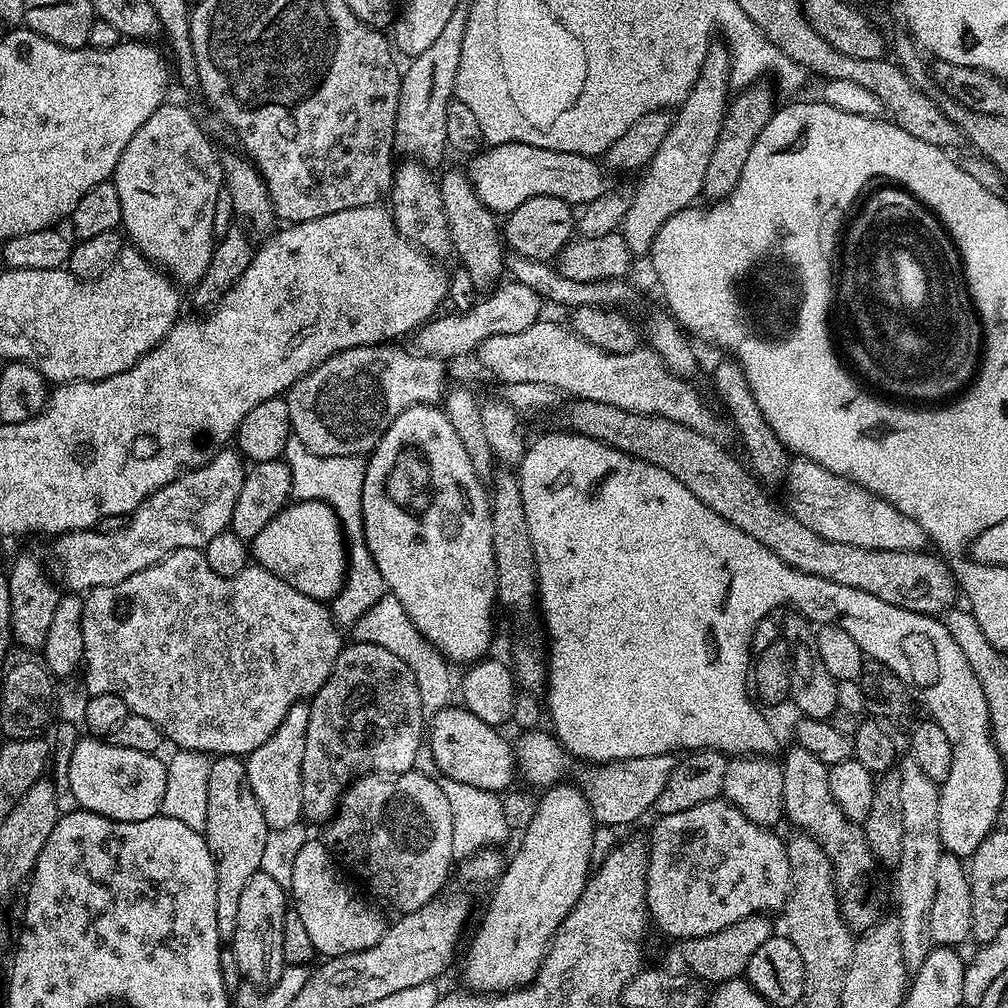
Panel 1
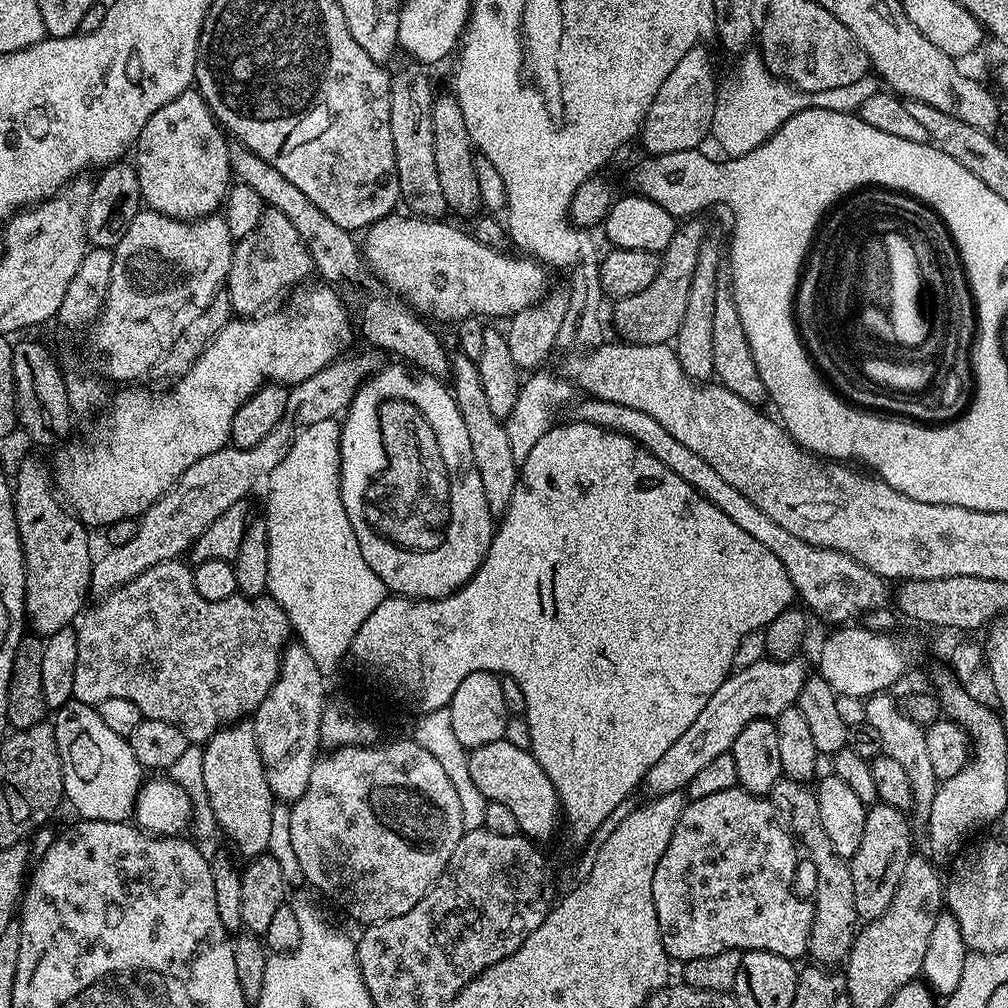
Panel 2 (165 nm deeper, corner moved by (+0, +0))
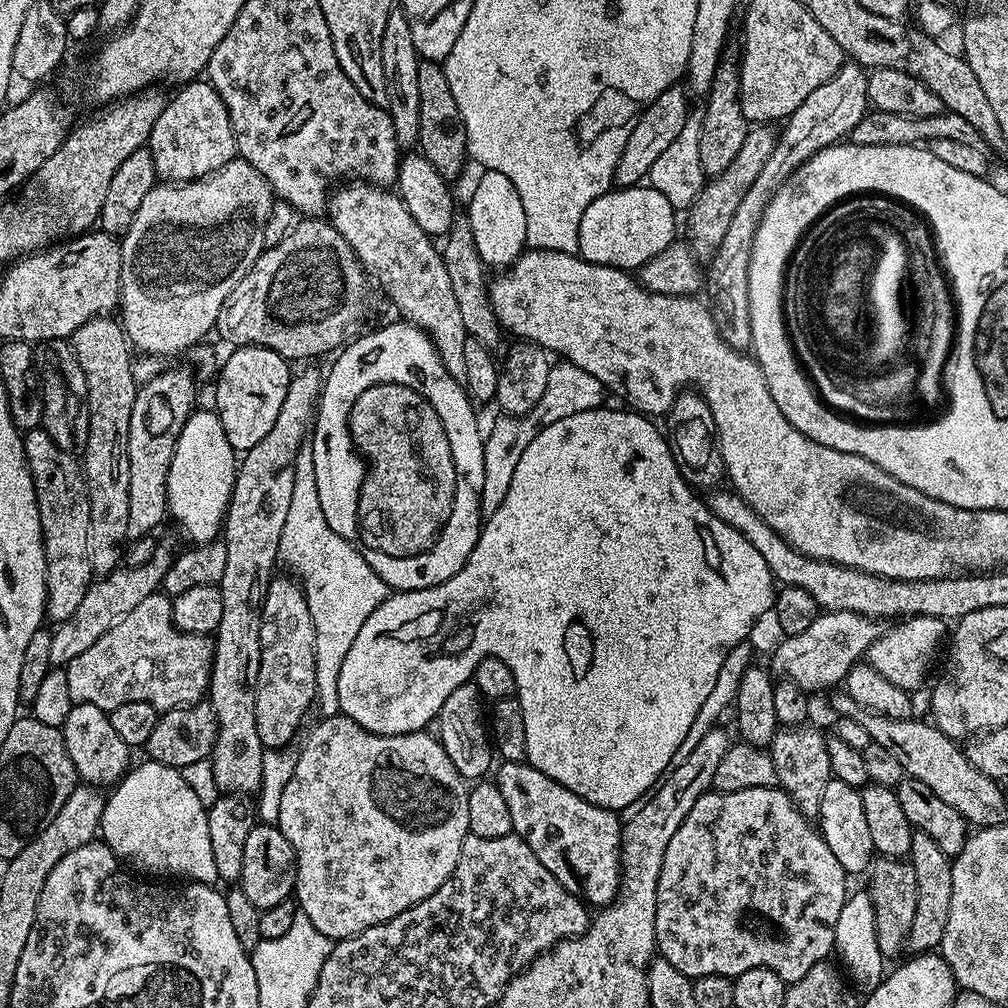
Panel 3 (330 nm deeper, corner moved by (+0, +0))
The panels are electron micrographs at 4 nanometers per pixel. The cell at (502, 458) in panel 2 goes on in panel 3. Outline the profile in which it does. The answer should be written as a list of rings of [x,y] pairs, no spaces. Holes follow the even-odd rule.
[[[344,182],[331,193],[326,204],[330,222],[350,242],[364,271],[373,281],[384,287],[392,304],[407,323],[421,328],[438,350],[442,366],[455,380],[463,381],[466,374],[466,342],[469,333],[462,322],[453,287],[447,273],[441,249],[410,218],[410,210],[400,201],[395,191],[379,184]]]

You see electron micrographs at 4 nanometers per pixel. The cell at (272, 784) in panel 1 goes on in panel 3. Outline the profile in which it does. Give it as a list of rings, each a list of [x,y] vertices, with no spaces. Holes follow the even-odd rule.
[[[277,575],[270,582],[266,590],[266,602],[262,606],[262,618],[260,619],[260,665],[258,666],[258,686],[256,687],[256,717],[258,718],[258,738],[262,738],[265,749],[286,748],[293,743],[296,731],[308,712],[308,707],[316,704],[316,675],[314,674],[314,622],[310,618],[310,606],[306,606],[306,594],[300,589],[299,583],[291,575]]]

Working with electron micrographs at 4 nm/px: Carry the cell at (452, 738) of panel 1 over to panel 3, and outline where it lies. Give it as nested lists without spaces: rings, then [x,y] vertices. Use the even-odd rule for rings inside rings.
[[[506,760],[495,769],[494,783],[502,790],[502,798],[506,798],[506,807],[510,810],[510,822],[515,835],[523,838],[526,846],[534,850],[538,862],[562,882],[562,886],[570,894],[579,896],[585,905],[603,906],[612,903],[620,891],[620,829],[622,820],[611,808],[598,806],[591,799],[578,792],[571,792],[566,786],[554,782],[542,770],[524,760]]]

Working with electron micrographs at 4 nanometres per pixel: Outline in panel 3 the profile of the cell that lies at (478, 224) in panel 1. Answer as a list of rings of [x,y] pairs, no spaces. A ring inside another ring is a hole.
[[[421,59],[418,66],[418,102],[420,103],[420,143],[418,145],[419,151],[430,162],[430,166],[434,166],[434,170],[438,170],[438,174],[445,178],[456,176],[464,168],[464,163],[469,163],[470,157],[468,155],[468,147],[466,146],[466,126],[462,122],[462,114],[458,114],[458,102],[454,102],[454,94],[450,90],[450,82],[446,82],[446,74],[443,67],[437,61]]]

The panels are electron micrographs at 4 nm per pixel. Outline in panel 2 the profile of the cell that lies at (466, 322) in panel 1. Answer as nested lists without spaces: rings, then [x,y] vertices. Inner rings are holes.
[[[366,350],[357,356],[347,355],[345,358],[327,364],[318,374],[306,378],[300,384],[288,388],[286,411],[282,418],[270,429],[270,434],[258,442],[258,446],[237,448],[226,446],[214,454],[206,454],[206,458],[198,458],[186,474],[178,478],[178,482],[158,502],[154,502],[139,517],[137,533],[125,545],[117,548],[109,547],[105,556],[97,555],[92,566],[91,595],[103,598],[115,588],[129,584],[138,574],[150,570],[150,566],[158,566],[167,560],[180,560],[191,549],[196,539],[202,535],[218,518],[218,514],[230,510],[230,506],[241,503],[244,495],[272,473],[274,466],[286,458],[294,438],[306,426],[314,426],[314,422],[326,422],[339,417],[351,404],[356,391],[364,385],[368,377],[381,371],[386,364],[385,353],[379,350]]]

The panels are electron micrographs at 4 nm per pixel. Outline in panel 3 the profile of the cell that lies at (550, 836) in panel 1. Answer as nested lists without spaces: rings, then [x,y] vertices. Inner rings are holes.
[[[601,406],[590,409],[588,412],[570,414],[569,417],[562,418],[561,421],[556,421],[553,425],[543,428],[523,451],[522,459],[515,467],[514,477],[510,481],[506,498],[503,498],[502,504],[483,521],[478,542],[474,546],[470,558],[466,558],[462,570],[452,573],[450,579],[438,586],[430,586],[422,590],[410,590],[409,592],[393,591],[388,599],[382,602],[382,606],[378,606],[378,610],[374,610],[374,614],[370,614],[370,618],[366,618],[366,622],[362,622],[362,630],[358,630],[354,642],[350,642],[350,651],[346,654],[346,658],[342,658],[342,670],[338,670],[339,715],[358,722],[358,726],[362,726],[362,730],[370,730],[374,734],[382,734],[383,736],[423,732],[427,729],[429,723],[437,719],[446,698],[454,690],[457,690],[458,686],[471,681],[474,670],[478,666],[478,662],[482,662],[482,658],[487,656],[502,658],[502,662],[506,662],[506,666],[510,666],[510,671],[514,673],[515,699],[519,700],[522,706],[522,719],[526,722],[527,761],[538,770],[542,770],[542,774],[554,778],[554,782],[566,786],[571,792],[578,792],[585,798],[595,798],[594,803],[598,806],[613,810],[622,810],[626,806],[630,806],[630,802],[647,797],[657,787],[661,777],[672,768],[674,750],[678,750],[678,745],[685,740],[686,733],[689,732],[698,710],[702,710],[702,702],[706,702],[706,697],[710,695],[710,690],[714,687],[714,681],[718,678],[718,670],[722,670],[722,662],[726,662],[726,652],[734,650],[734,646],[738,644],[745,643],[749,639],[748,635],[751,634],[752,627],[759,622],[760,616],[766,615],[767,612],[769,615],[774,604],[774,587],[772,588],[774,577],[770,566],[766,566],[766,558],[762,558],[762,554],[758,554],[756,547],[738,530],[726,526],[726,522],[717,520],[716,515],[708,509],[707,503],[701,497],[700,500],[696,497],[699,495],[682,478],[680,468],[676,465],[676,460],[672,456],[672,447],[669,446],[665,433],[661,429],[659,432],[652,425],[655,423],[649,417],[635,410],[625,410],[623,407],[620,407],[621,409],[608,407]]]

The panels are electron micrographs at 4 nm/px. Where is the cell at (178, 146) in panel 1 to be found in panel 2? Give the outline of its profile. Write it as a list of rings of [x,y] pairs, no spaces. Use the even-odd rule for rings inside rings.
[[[189,90],[178,94],[178,98],[174,98],[174,102],[166,102],[166,106],[162,106],[162,110],[158,110],[158,114],[154,114],[150,118],[150,122],[146,122],[146,126],[142,126],[142,134],[136,140],[134,145],[134,163],[136,166],[136,173],[138,174],[138,186],[140,187],[141,201],[151,211],[161,212],[163,216],[169,216],[175,220],[201,220],[203,216],[213,215],[223,205],[230,187],[230,181],[233,179],[231,168],[231,158],[229,156],[229,141],[224,141],[225,133],[222,131],[219,124],[216,123],[216,117],[212,115],[208,108],[208,103],[204,100],[204,95],[198,90]]]

